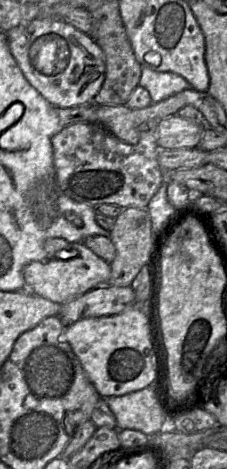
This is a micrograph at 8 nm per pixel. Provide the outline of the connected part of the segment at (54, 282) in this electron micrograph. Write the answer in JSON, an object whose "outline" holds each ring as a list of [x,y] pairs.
{"outline":[[[82,242],[71,243],[67,249],[58,251],[58,258],[33,261],[23,269],[28,290],[53,302],[63,304],[110,279],[110,263],[98,257]]]}

